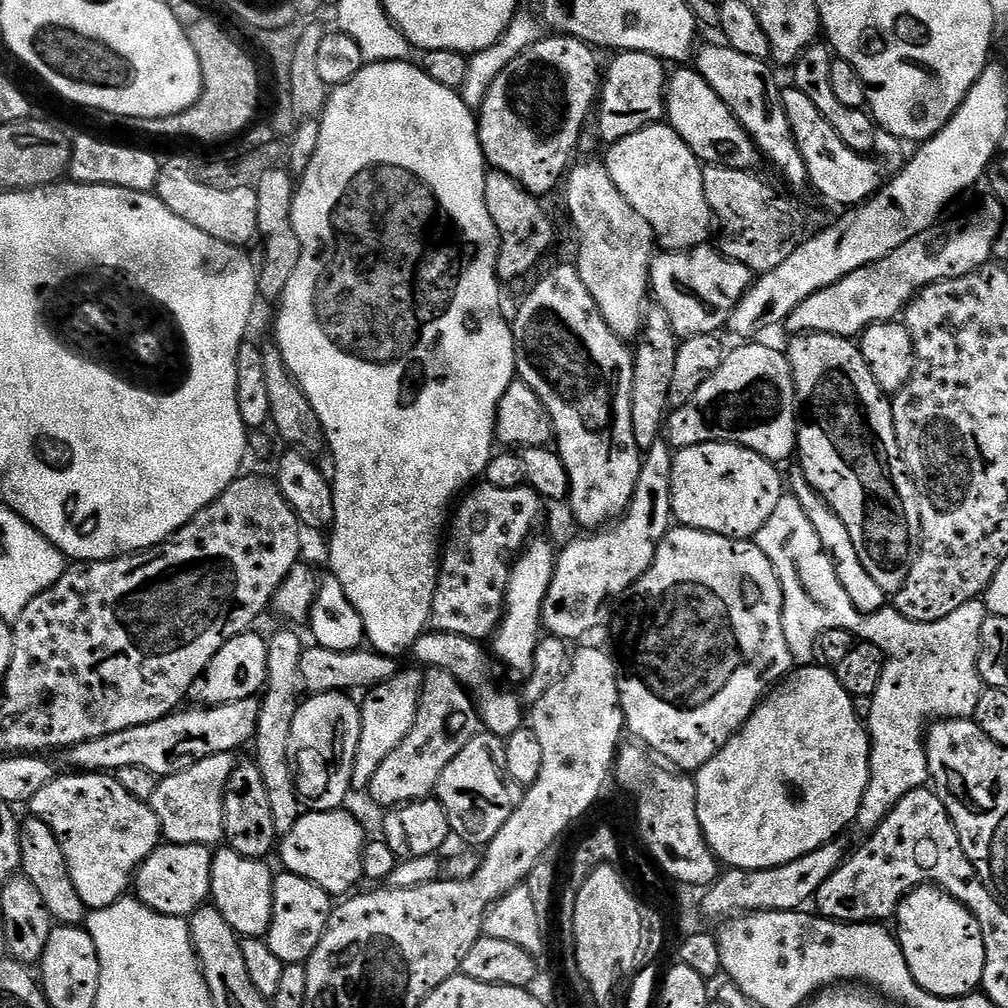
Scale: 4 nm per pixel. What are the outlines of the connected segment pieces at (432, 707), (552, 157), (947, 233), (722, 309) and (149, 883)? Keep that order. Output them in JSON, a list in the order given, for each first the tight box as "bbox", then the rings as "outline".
[{"bbox":[366,669,481,810],"outline":[[[427,669],[414,726],[410,734],[402,738],[402,746],[393,750],[386,762],[378,766],[366,790],[367,795],[372,795],[373,802],[381,804],[384,810],[429,799],[435,793],[438,778],[442,778],[442,770],[446,770],[446,766],[458,758],[462,746],[466,746],[466,742],[470,742],[481,730],[480,713],[476,711],[475,699],[468,689],[442,670]]]},{"bbox":[478,34,602,198],"outline":[[[548,34],[494,78],[478,109],[480,145],[489,169],[514,178],[537,198],[557,191],[602,87],[602,64],[595,55],[592,45],[578,38]]]},{"bbox":[788,199,1006,338],"outline":[[[991,199],[970,209],[961,220],[937,223],[935,228],[910,238],[906,246],[898,246],[894,254],[886,254],[886,258],[862,266],[862,270],[854,270],[854,274],[846,274],[842,282],[834,282],[834,286],[810,294],[810,298],[788,316],[789,333],[817,332],[856,338],[870,326],[895,321],[926,286],[977,272],[993,259],[1000,231],[1006,226],[1005,205],[999,199]]]},{"bbox":[651,242,754,338],"outline":[[[705,242],[684,252],[664,250],[652,257],[651,295],[658,307],[670,314],[670,326],[674,326],[681,338],[719,333],[719,328],[731,321],[738,302],[754,283],[754,273],[746,265],[710,245]]]},{"bbox":[134,843,213,918],"outline":[[[161,843],[150,858],[136,869],[134,896],[158,914],[183,916],[185,918],[209,903],[212,895],[213,849],[206,844]]]}]

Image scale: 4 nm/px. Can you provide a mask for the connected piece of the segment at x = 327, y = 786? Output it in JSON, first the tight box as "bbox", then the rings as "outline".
{"bbox":[290,692,360,812],"outline":[[[317,692],[309,695],[294,714],[294,730],[290,730],[290,758],[292,759],[292,779],[296,782],[296,793],[300,795],[300,803],[309,812],[335,812],[345,807],[344,799],[352,792],[352,775],[354,774],[354,754],[358,750],[360,737],[360,704],[352,701],[351,695],[343,692]]]}

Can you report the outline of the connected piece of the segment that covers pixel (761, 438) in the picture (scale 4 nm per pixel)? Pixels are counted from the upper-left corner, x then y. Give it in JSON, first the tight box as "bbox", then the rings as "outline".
{"bbox":[666,342,798,462],"outline":[[[744,342],[741,348],[736,348],[725,355],[722,366],[718,366],[718,370],[710,378],[706,378],[706,382],[702,382],[698,394],[694,394],[694,398],[690,398],[690,402],[686,406],[675,409],[669,415],[666,421],[666,439],[673,449],[679,450],[689,448],[695,444],[741,444],[744,448],[754,450],[759,456],[764,456],[773,462],[781,462],[780,460],[793,459],[796,452],[796,425],[798,423],[798,405],[796,403],[796,387],[794,386],[794,374],[792,367],[788,361],[787,355],[783,351],[780,352],[776,348],[771,348],[768,344],[760,344],[764,342]]]}

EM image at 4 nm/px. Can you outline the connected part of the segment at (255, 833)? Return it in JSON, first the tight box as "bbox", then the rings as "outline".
{"bbox":[224,762,278,861],"outline":[[[255,762],[237,763],[234,774],[230,774],[224,795],[224,840],[227,847],[251,860],[267,861],[268,855],[277,851],[278,837],[274,830],[274,814],[270,814],[270,797],[266,795],[266,782],[262,782],[262,774]]]}

